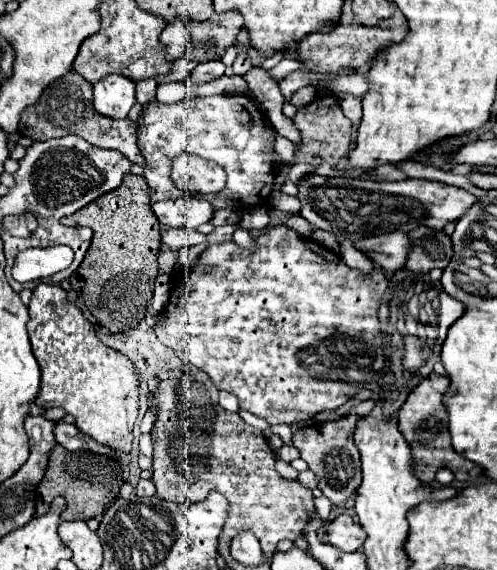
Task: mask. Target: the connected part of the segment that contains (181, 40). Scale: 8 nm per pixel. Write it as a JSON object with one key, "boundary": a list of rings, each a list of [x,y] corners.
{"boundary":[[[176,16],[164,28],[164,32],[160,36],[162,36],[162,42],[168,46],[170,58],[182,58],[184,56],[184,52],[188,48],[188,42],[190,42],[190,32],[188,32],[188,28],[186,28],[186,24],[180,16]]]}

